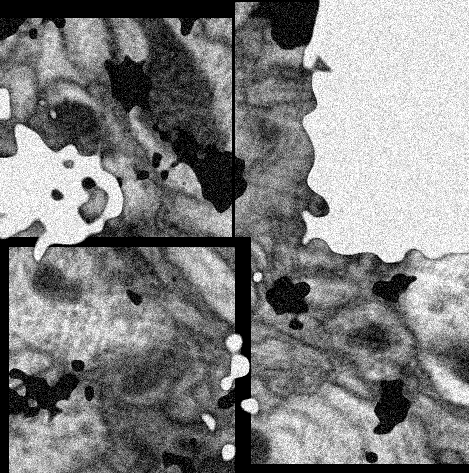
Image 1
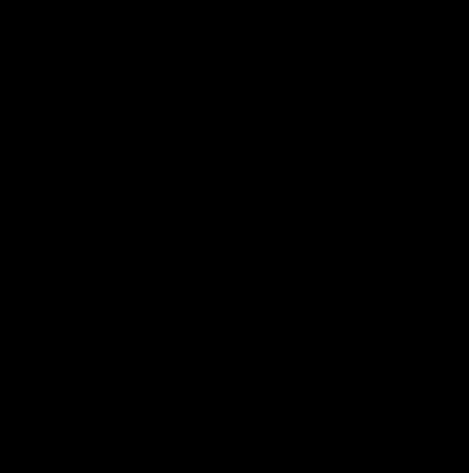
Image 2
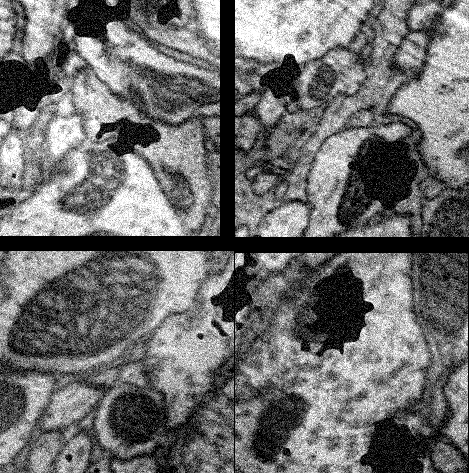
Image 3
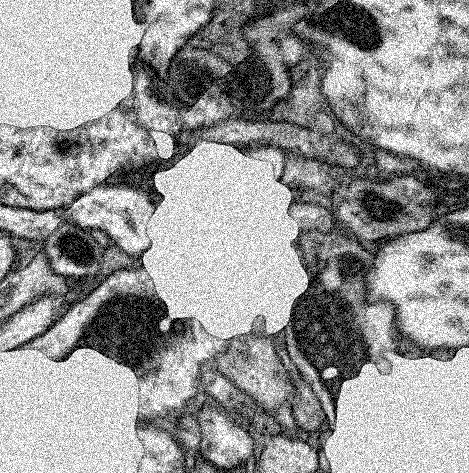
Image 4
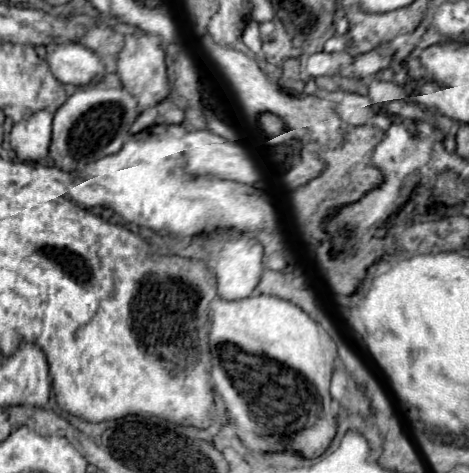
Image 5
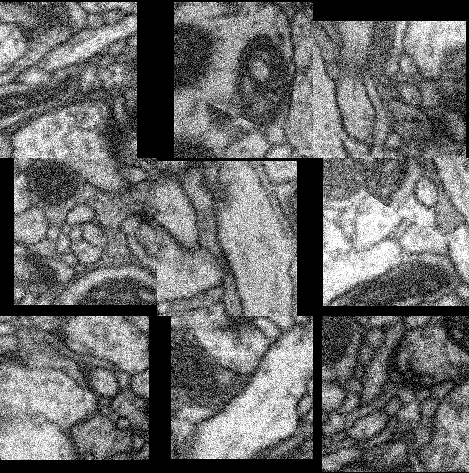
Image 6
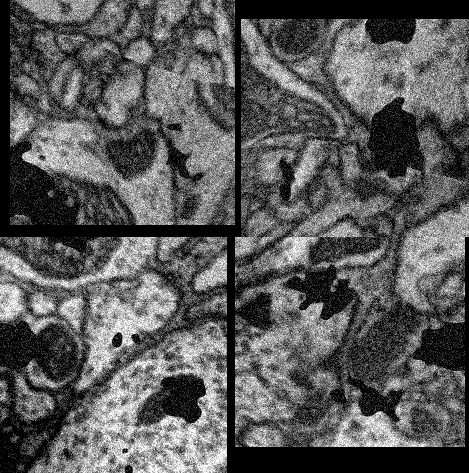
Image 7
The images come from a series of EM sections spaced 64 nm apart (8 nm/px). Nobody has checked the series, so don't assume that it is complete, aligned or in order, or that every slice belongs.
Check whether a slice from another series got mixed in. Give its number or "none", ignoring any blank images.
6

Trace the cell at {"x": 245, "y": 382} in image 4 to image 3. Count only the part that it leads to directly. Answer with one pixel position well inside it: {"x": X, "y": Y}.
{"x": 174, "y": 149}

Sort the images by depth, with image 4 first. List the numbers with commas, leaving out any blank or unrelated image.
4, 1, 7, 3, 5

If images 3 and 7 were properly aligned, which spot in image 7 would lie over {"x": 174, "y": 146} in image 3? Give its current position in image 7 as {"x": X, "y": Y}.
{"x": 219, "y": 143}

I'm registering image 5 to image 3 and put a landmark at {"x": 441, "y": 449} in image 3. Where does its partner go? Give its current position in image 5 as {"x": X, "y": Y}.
{"x": 10, "y": 416}

